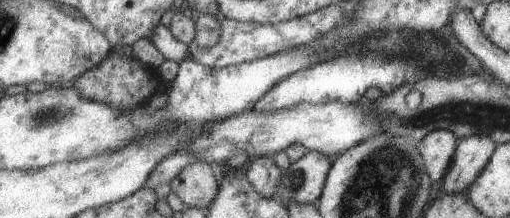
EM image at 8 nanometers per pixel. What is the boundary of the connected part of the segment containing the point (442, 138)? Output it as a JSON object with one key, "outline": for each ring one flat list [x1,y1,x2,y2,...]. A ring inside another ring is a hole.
{"outline":[[445,129,431,132,419,141,416,149,422,154,423,165,426,166,427,174,431,175,431,181,440,183,447,175,458,141,452,131]]}

